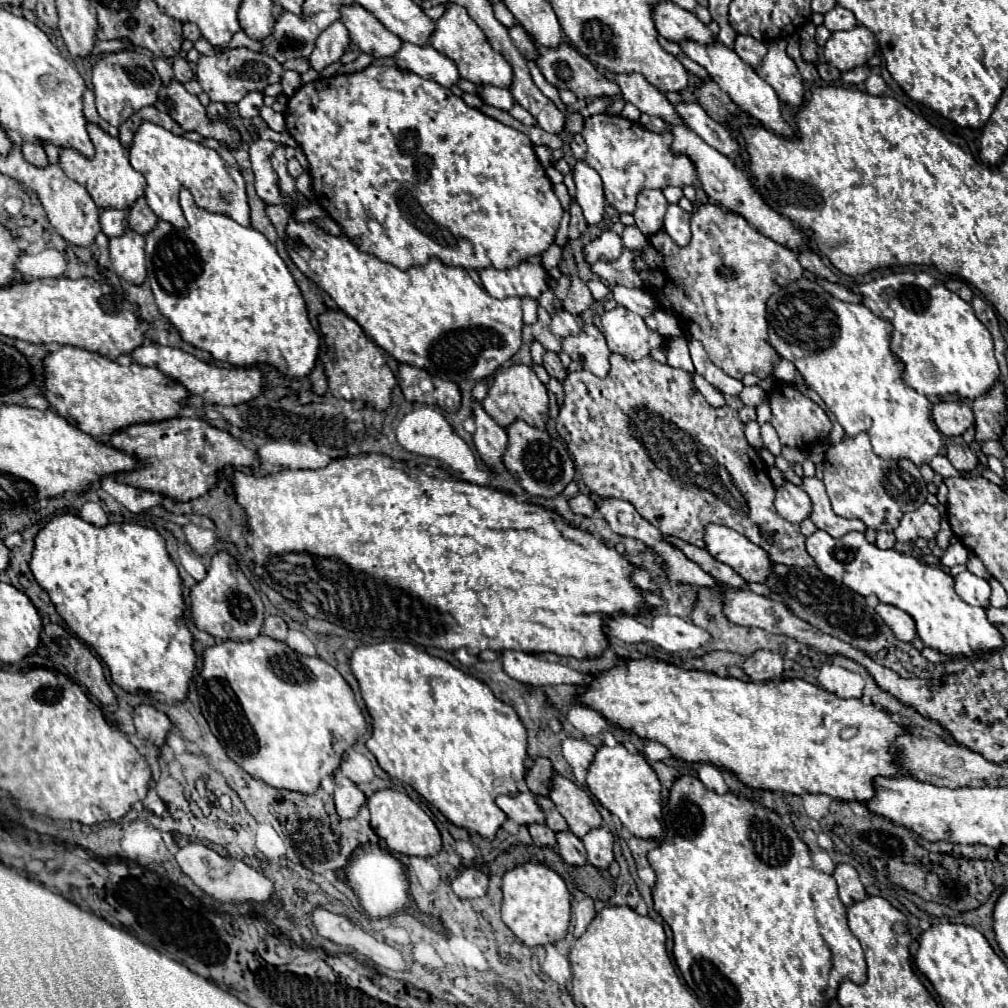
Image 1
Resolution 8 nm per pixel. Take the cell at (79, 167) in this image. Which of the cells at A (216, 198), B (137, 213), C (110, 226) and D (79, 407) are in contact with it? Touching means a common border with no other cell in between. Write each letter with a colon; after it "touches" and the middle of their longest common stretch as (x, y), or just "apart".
A: touches (138, 172)
B: touches (134, 201)
C: touches (114, 207)
D: apart

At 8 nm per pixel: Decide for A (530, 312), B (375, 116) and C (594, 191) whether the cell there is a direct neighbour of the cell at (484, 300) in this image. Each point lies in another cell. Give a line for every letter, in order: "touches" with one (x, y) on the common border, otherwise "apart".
A: touches (521, 312)
B: touches (409, 266)
C: apart

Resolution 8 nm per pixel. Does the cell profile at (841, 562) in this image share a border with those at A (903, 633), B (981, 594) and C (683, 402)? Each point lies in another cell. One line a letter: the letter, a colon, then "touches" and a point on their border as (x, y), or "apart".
A: touches (904, 612)
B: touches (962, 598)
C: touches (808, 552)

